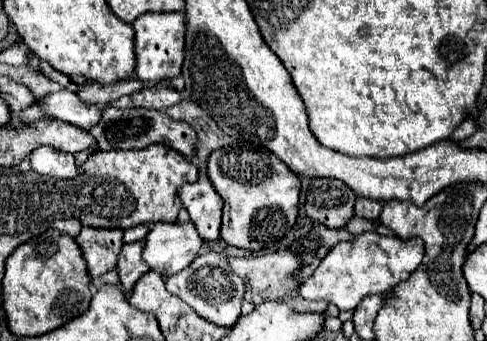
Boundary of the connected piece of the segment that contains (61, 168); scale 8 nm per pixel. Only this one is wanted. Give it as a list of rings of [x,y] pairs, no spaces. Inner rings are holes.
[[[40,146],[30,154],[32,170],[42,176],[56,176],[62,180],[72,180],[82,172],[82,166],[74,160],[72,154],[54,150],[50,146]]]

